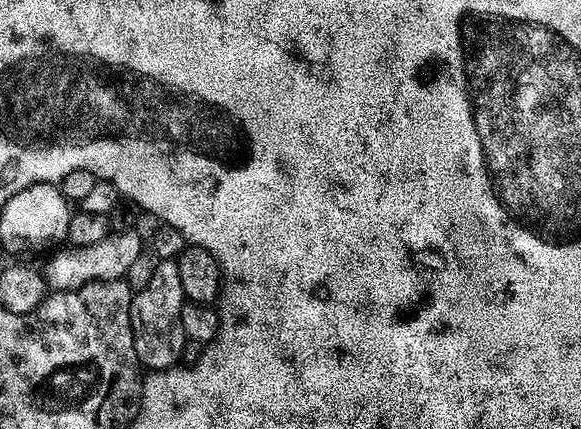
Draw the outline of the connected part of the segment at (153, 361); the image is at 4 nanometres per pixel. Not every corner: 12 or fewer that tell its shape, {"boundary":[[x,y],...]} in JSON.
{"boundary":[[159,261],[133,291],[145,369],[175,368],[186,339],[182,277]]}

